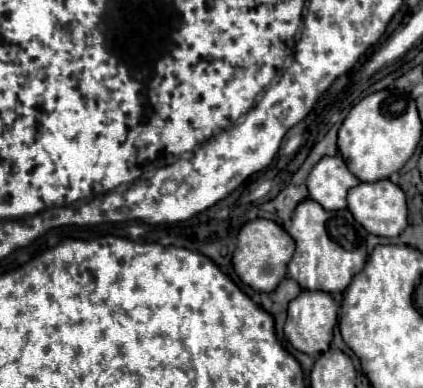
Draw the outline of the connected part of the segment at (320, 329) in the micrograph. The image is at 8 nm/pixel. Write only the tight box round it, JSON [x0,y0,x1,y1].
[284,290,336,356]

